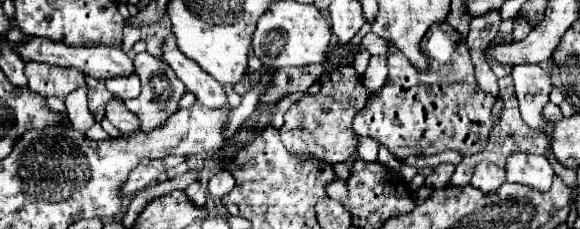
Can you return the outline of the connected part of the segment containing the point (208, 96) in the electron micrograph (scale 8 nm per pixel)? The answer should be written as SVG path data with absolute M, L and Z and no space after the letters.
M168 36L166 44L164 44L164 62L184 82L186 90L192 92L196 96L196 100L202 102L206 108L230 108L224 88L218 82L214 82L214 78L210 78L210 74L200 70L200 66L194 64L194 60L186 58L178 50L174 36Z

